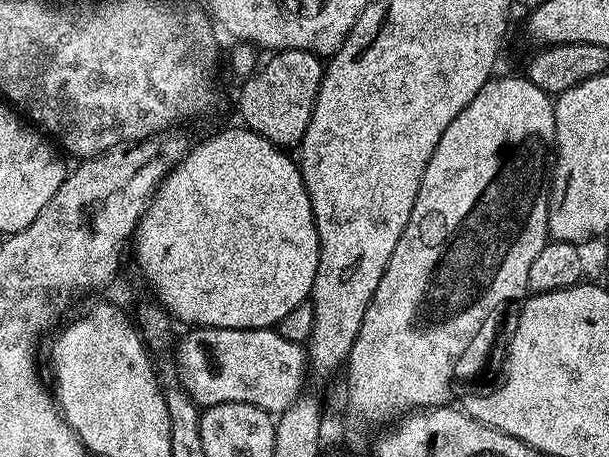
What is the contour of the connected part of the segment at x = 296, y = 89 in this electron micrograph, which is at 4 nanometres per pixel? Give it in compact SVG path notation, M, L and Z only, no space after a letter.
M283 50L272 55L269 63L249 75L241 85L241 118L248 129L270 138L282 148L296 147L307 132L307 124L311 124L311 112L315 108L315 100L319 92L321 78L325 75L326 63L312 50Z

